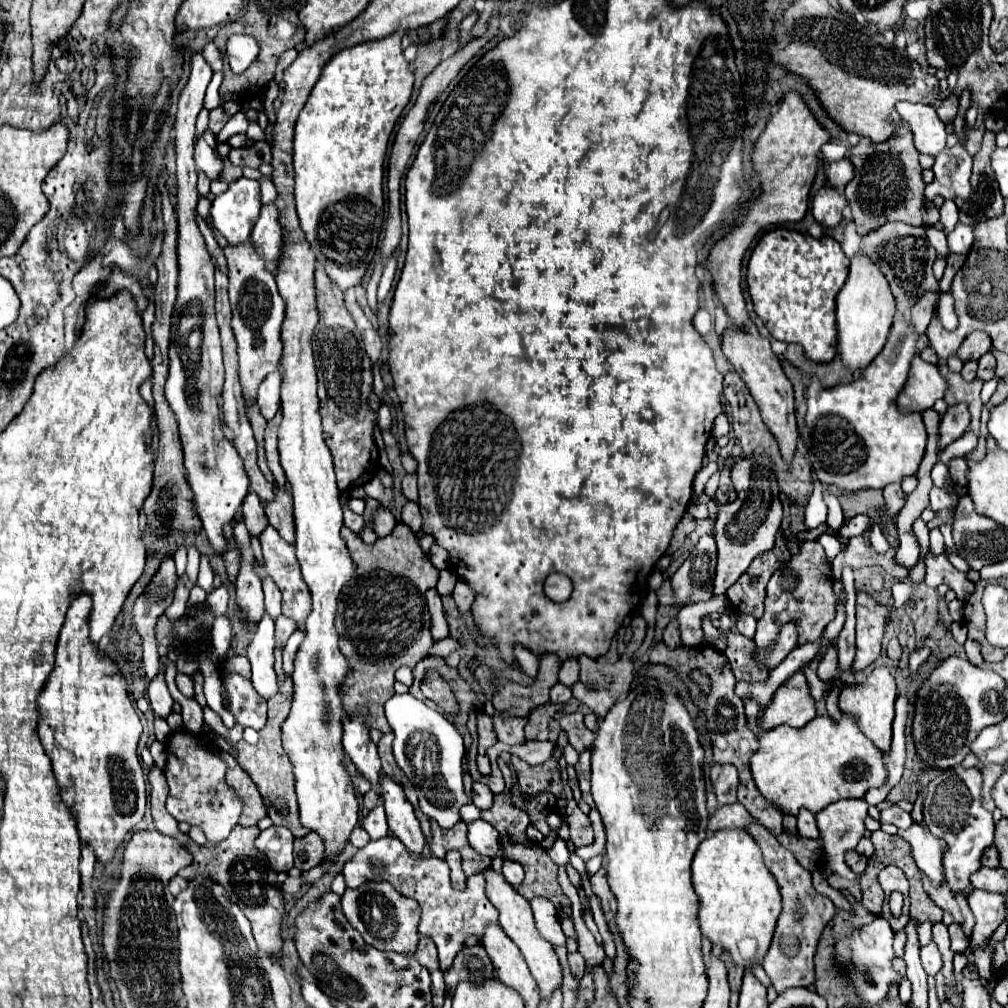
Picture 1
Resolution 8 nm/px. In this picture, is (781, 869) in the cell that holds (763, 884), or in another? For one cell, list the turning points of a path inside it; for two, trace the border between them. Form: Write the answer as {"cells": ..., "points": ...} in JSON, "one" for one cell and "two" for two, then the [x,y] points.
{"cells":"two","points":[[744,830],[760,846],[764,863],[771,876],[774,876],[774,879],[777,881],[779,892],[782,896],[782,912],[780,913],[773,938]]}

